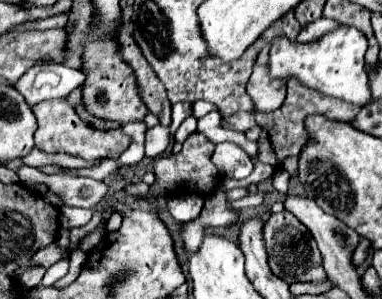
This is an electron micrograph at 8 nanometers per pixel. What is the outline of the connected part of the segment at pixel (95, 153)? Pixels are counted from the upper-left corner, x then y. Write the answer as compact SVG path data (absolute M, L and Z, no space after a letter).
M62 98L62 100L48 100L38 106L32 106L32 112L38 120L38 130L34 134L36 146L44 152L66 152L72 156L80 156L84 160L94 160L94 158L106 158L112 152L118 152L118 156L130 146L130 138L120 130L96 130L88 124L84 124L74 108Z

